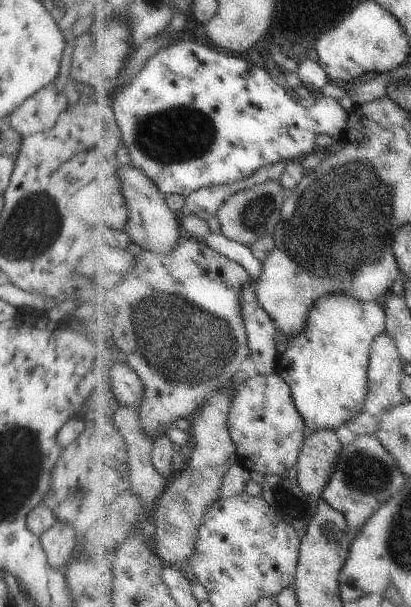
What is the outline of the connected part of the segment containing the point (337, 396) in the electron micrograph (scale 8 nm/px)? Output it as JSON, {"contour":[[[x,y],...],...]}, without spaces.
{"contour":[[[347,293],[318,298],[302,333],[291,335],[275,372],[292,386],[299,410],[313,432],[345,426],[365,412],[370,393],[370,360],[375,339],[387,330],[383,302],[367,302]]]}

